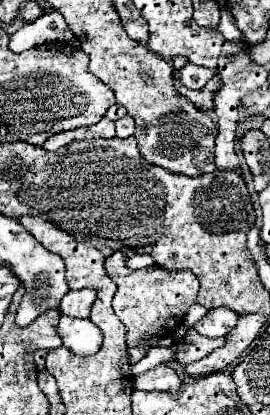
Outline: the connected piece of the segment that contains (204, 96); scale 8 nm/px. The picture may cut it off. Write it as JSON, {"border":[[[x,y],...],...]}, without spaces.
{"border":[[[215,75],[201,91],[191,91],[191,89],[187,89],[179,79],[175,79],[175,87],[177,87],[177,91],[179,91],[183,97],[187,97],[195,107],[203,107],[203,109],[211,111],[211,109],[213,109],[213,95],[215,95],[215,91],[217,91],[217,87],[219,87],[219,75]]]}

